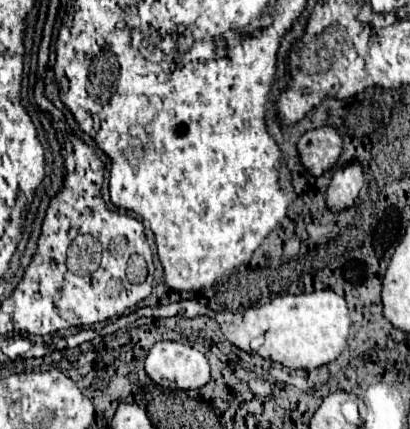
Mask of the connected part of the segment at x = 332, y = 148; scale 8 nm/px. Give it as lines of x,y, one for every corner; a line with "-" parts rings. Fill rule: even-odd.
331,125
309,129
301,135
297,149
301,155
301,163
305,165
309,175
319,177
337,163
343,149
343,137

